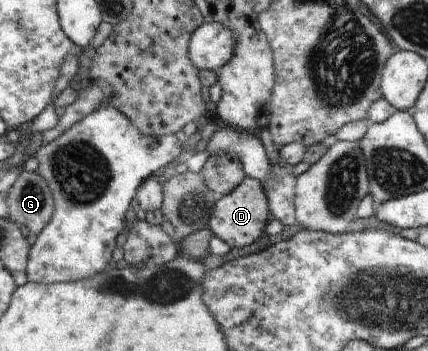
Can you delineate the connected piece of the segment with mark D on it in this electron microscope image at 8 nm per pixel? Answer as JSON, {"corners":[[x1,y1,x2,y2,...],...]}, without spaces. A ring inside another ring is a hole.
{"corners":[[246,178,226,196,219,196,214,211,214,218,210,221,210,230,213,236,219,237,227,243,230,249,247,247,251,243,261,240,265,225,269,221,265,187,255,178]]}

